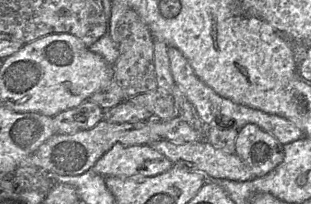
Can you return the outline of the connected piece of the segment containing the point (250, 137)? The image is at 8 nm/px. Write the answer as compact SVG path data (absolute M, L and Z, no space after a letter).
M247 124L239 130L235 150L255 177L270 173L284 159L284 145L255 124Z

